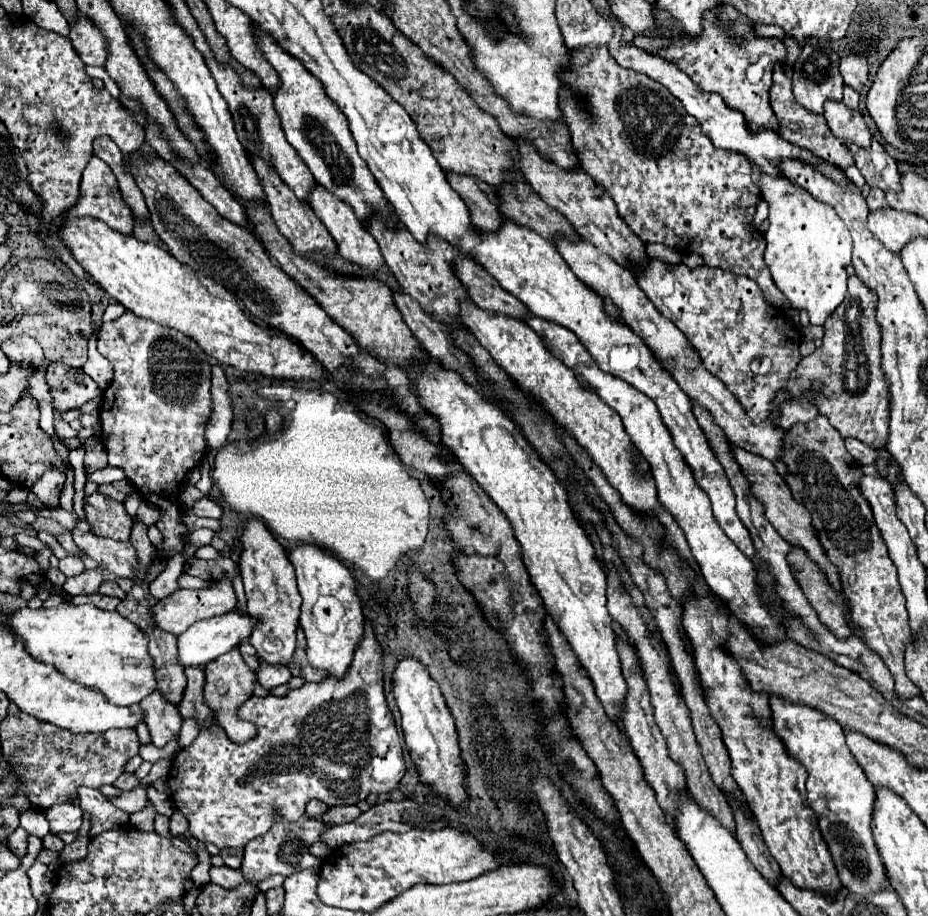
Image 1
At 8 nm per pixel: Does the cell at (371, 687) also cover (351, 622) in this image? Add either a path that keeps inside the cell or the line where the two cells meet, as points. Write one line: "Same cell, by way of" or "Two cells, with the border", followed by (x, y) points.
Two cells, with the border (328, 677), (338, 679), (339, 681), (344, 679), (346, 672), (350, 669), (353, 662), (355, 649), (357, 649), (359, 643), (362, 643), (366, 620)

